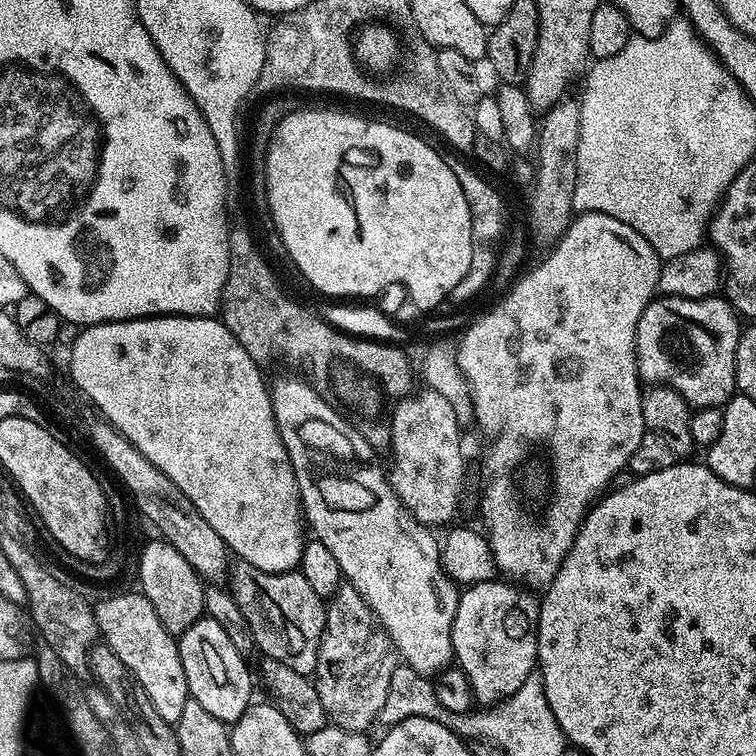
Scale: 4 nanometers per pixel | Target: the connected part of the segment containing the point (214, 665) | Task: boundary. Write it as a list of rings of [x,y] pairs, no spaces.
[[[201,618],[179,637],[182,668],[186,670],[188,694],[200,703],[209,714],[223,724],[233,725],[253,703],[252,676],[248,673],[249,661],[234,648],[230,637],[215,620]]]

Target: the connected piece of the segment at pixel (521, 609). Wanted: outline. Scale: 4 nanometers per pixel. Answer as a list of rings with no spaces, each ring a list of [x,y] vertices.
[[[495,578],[469,585],[461,591],[458,610],[452,623],[451,642],[455,663],[470,678],[473,697],[481,705],[500,703],[522,686],[529,674],[535,671],[537,654],[537,626],[540,620],[539,597],[520,592],[517,583]]]

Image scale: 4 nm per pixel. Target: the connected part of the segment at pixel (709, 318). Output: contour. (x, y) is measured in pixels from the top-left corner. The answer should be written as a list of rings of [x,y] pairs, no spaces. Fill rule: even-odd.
[[[661,296],[648,301],[642,318],[638,318],[636,327],[636,371],[645,385],[664,384],[673,388],[693,409],[719,408],[728,403],[737,391],[736,387],[736,347],[742,331],[738,313],[727,299],[720,300],[708,296],[704,300]],[[672,314],[690,316],[702,324],[672,324]]]

